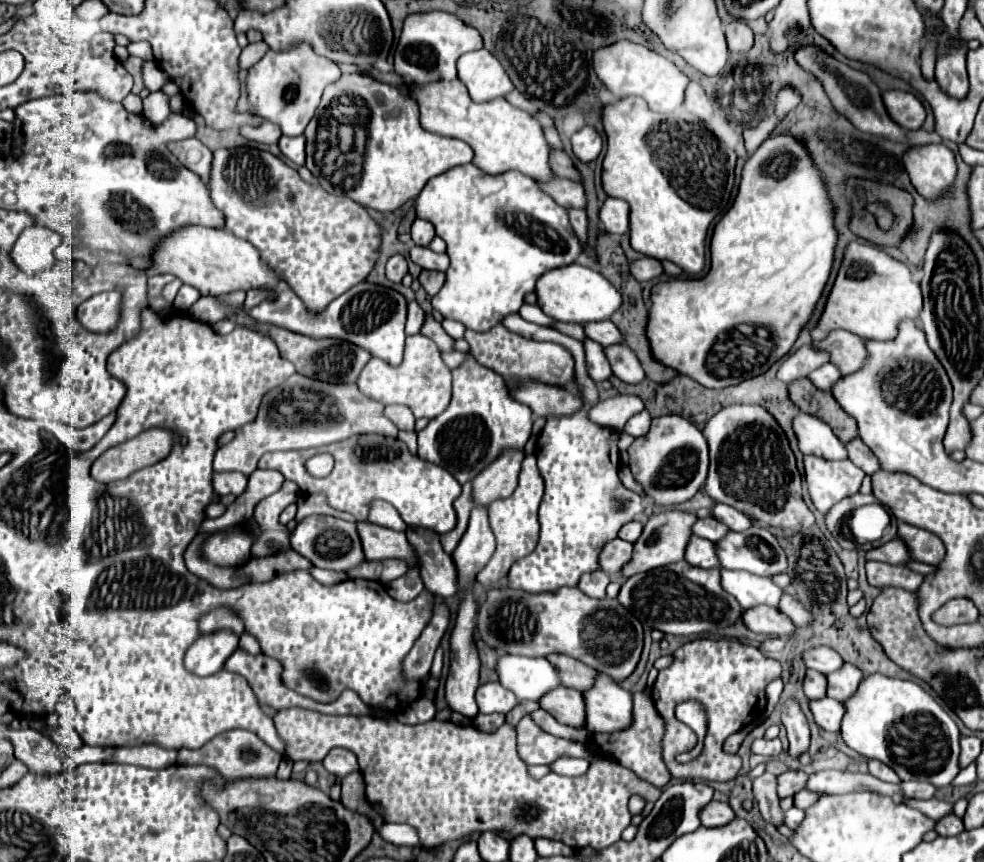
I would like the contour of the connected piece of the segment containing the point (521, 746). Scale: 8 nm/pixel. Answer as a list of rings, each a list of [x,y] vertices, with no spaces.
[[[524,716],[518,722],[516,732],[518,732],[518,754],[526,764],[546,764],[548,766],[562,754],[574,756],[574,758],[586,758],[590,762],[596,760],[596,756],[588,750],[588,746],[546,734],[530,720],[530,716]]]

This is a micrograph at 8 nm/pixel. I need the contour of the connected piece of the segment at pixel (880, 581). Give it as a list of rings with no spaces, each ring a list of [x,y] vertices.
[[[866,562],[866,576],[870,586],[876,586],[876,588],[900,586],[910,592],[914,592],[922,582],[922,574],[916,574],[906,566],[900,566],[900,564],[890,566],[882,562]]]

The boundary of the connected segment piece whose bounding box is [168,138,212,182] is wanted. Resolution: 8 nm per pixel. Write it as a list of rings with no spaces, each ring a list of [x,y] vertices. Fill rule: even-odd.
[[[186,138],[178,142],[170,142],[168,150],[192,172],[196,172],[204,182],[208,182],[210,174],[210,162],[212,152],[198,140],[198,138]]]

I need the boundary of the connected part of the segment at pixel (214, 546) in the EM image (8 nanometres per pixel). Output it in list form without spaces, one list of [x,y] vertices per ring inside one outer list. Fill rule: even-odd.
[[[218,532],[204,546],[202,556],[218,566],[238,566],[248,560],[250,538],[238,532]]]

